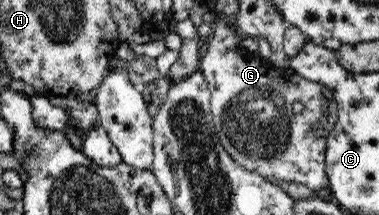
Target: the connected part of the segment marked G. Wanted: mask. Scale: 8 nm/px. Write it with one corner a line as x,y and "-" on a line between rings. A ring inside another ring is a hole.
218,16
217,20
215,20
212,35
215,36
215,38
211,40
207,54
200,59
200,73
205,77
209,87
214,125
215,129
217,129
217,135
219,135
221,145
223,145
223,147
227,149
227,152
229,152
229,155
235,159
235,163
243,166
250,172
257,172
259,175
265,177
267,181
271,181
271,183
278,184
280,180
293,181
299,184
305,184
314,191
328,186
328,180
325,174
326,140
331,132
331,128
334,127
337,116
337,103
333,96
333,91
326,86
301,78
290,68
278,70
269,60
263,58
258,53
252,54
248,52
243,45
241,45
242,41
238,32
235,32
230,22
223,16
-
295,102
301,102
301,106
303,106
301,112
297,112
296,114
293,112
293,104
295,104

